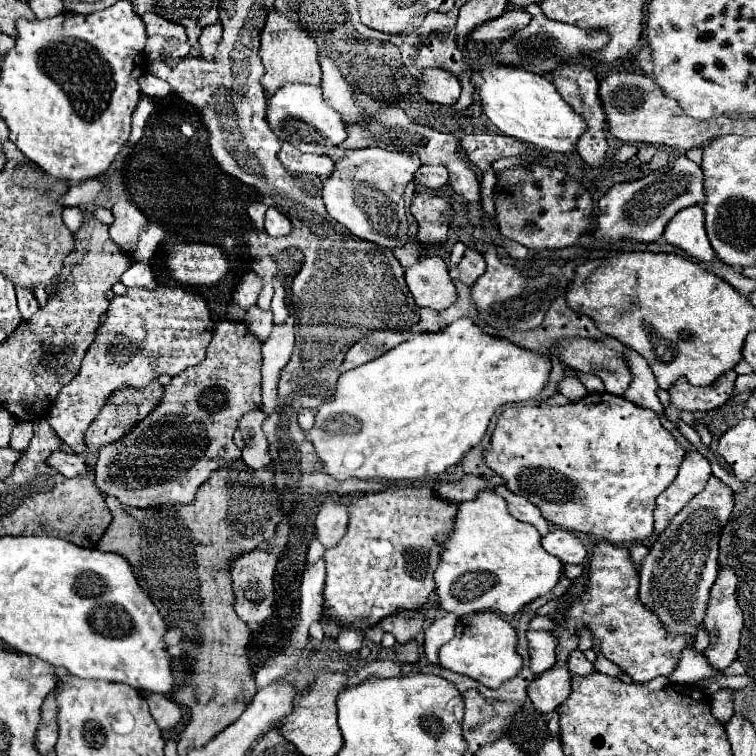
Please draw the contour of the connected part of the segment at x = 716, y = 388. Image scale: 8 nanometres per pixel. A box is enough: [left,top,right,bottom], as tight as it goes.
[668,371,736,421]

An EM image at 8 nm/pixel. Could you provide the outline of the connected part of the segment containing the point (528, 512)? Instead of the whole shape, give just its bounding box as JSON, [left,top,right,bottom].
[494,485,550,535]

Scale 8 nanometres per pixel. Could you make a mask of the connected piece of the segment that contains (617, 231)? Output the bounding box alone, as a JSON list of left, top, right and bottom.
[594,155,704,247]

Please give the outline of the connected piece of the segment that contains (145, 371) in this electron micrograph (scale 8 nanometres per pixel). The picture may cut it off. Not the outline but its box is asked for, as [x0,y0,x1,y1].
[48,285,212,453]

